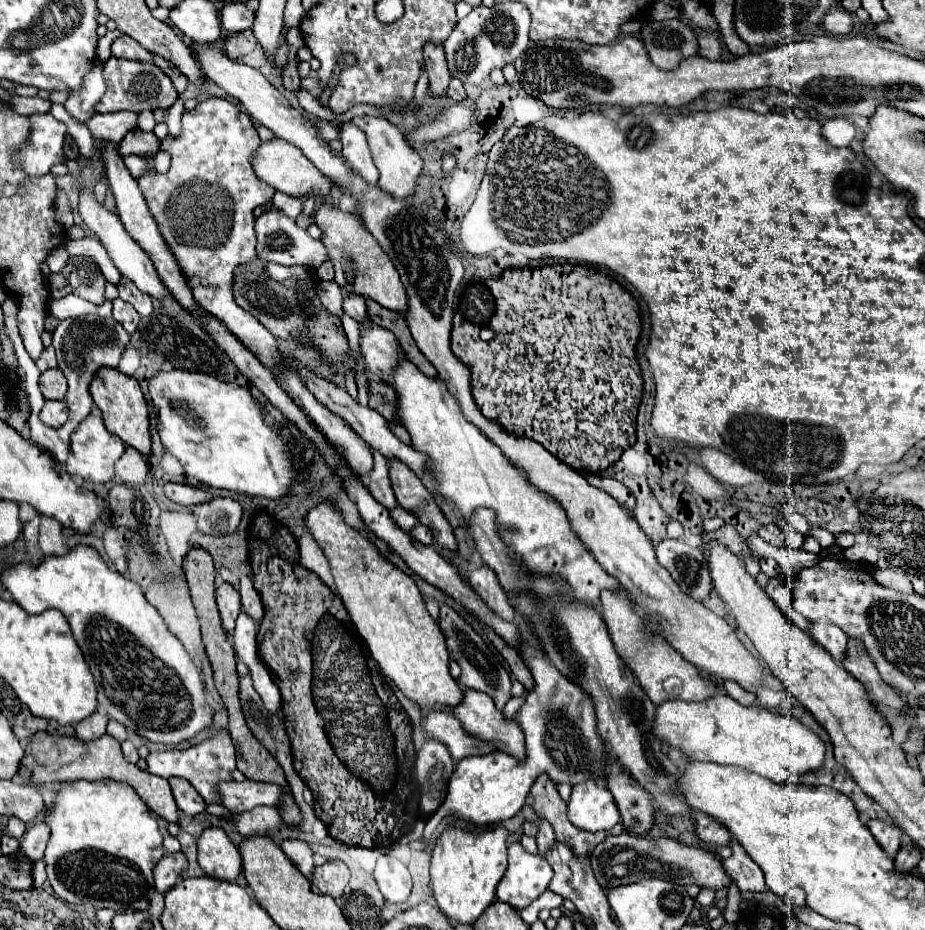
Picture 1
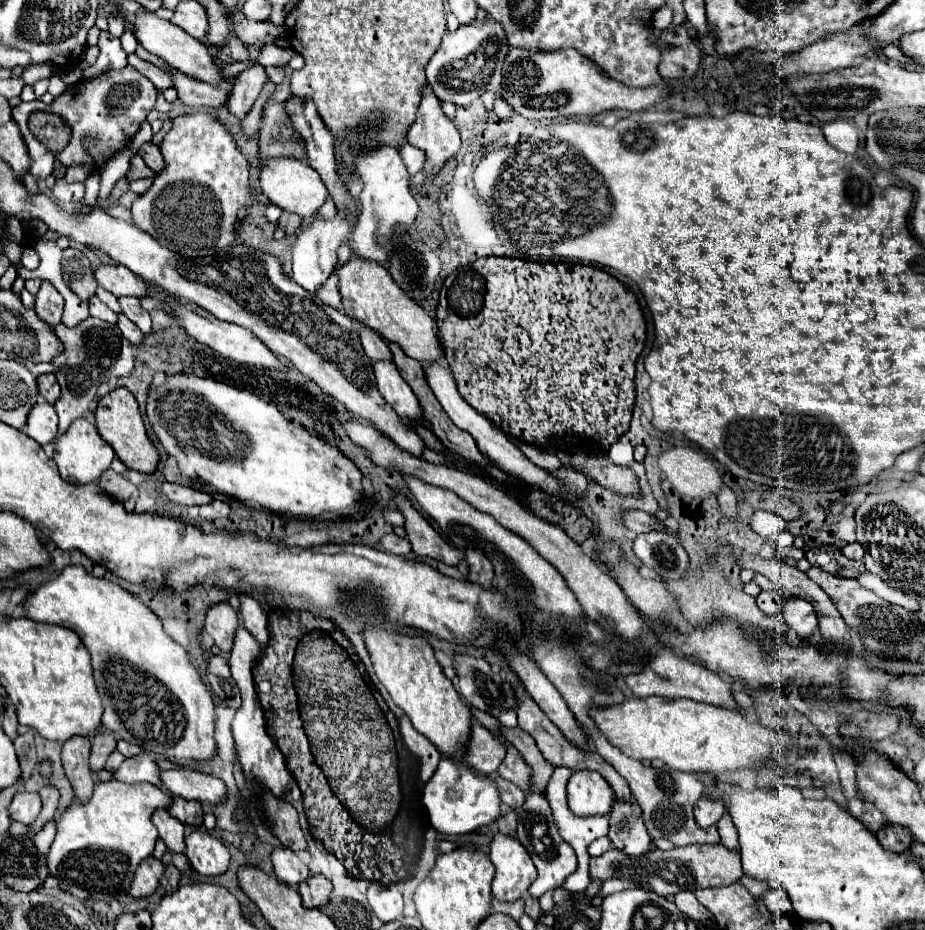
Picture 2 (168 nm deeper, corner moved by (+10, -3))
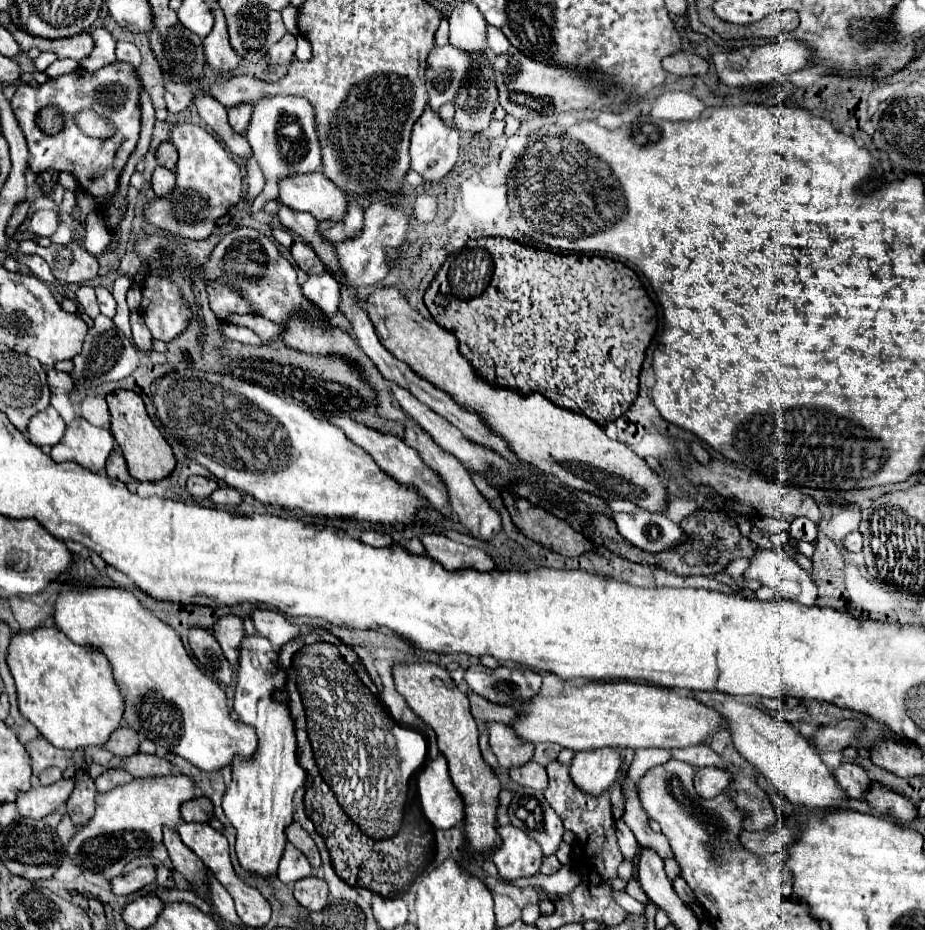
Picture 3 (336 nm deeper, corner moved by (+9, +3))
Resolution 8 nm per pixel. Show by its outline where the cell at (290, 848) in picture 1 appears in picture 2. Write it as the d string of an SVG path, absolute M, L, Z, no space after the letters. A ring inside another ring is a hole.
M280 847L274 849L272 853L272 863L274 863L274 873L278 879L282 879L284 885L296 887L302 881L308 879L308 867L298 859L298 855L292 849Z

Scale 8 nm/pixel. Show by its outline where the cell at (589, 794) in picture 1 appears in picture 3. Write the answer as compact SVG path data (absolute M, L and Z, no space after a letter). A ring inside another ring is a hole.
M595 749L575 753L569 773L575 787L591 797L611 789L621 771L621 755L615 749Z

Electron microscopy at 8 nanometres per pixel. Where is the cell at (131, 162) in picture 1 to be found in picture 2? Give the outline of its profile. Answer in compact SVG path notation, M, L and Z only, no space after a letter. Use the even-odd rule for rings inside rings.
M136 155L136 157L132 157L132 161L130 161L130 169L128 169L126 179L128 179L128 181L136 181L136 179L142 179L142 177L148 177L148 173L152 173L152 169L142 161L140 155Z

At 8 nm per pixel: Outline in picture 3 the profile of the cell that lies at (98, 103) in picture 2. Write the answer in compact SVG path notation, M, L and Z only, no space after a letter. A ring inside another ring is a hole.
M125 61L105 65L93 73L79 67L77 71L69 73L69 75L49 79L39 89L33 89L31 85L19 85L15 91L15 97L11 99L11 109L27 139L29 169L33 173L43 173L47 169L55 169L55 171L67 171L67 173L75 175L81 189L91 193L93 197L97 197L99 215L105 215L107 207L119 201L119 191L117 191L119 175L139 141L141 91L143 91L143 83L139 79L137 69ZM45 105L57 105L57 107L61 107L61 111L65 115L65 129L55 139L43 139L43 133L39 131L39 127L33 121L37 111ZM85 109L93 109L99 117L113 123L115 133L107 139L97 139L97 137L85 135L75 123L75 115Z

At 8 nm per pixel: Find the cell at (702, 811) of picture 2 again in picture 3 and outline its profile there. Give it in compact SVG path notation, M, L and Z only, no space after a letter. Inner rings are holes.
M703 767L695 773L695 789L701 799L713 799L725 791L725 787L731 783L731 775L723 769L715 767Z

